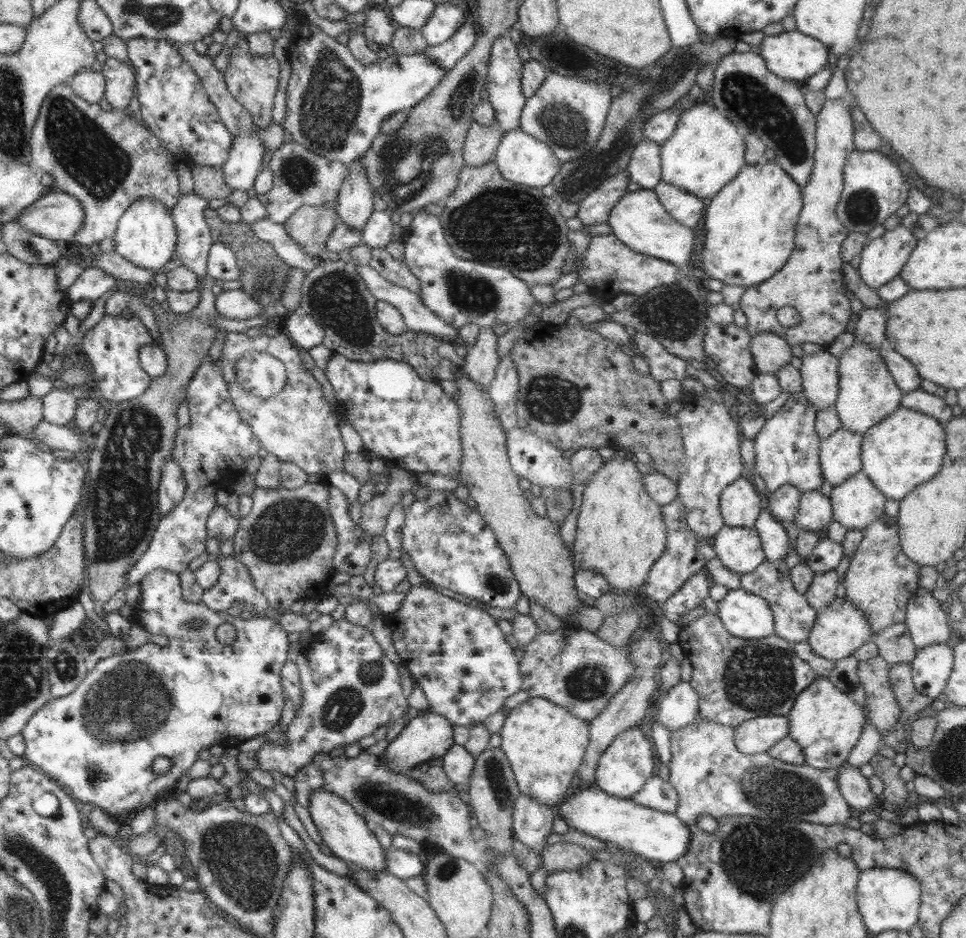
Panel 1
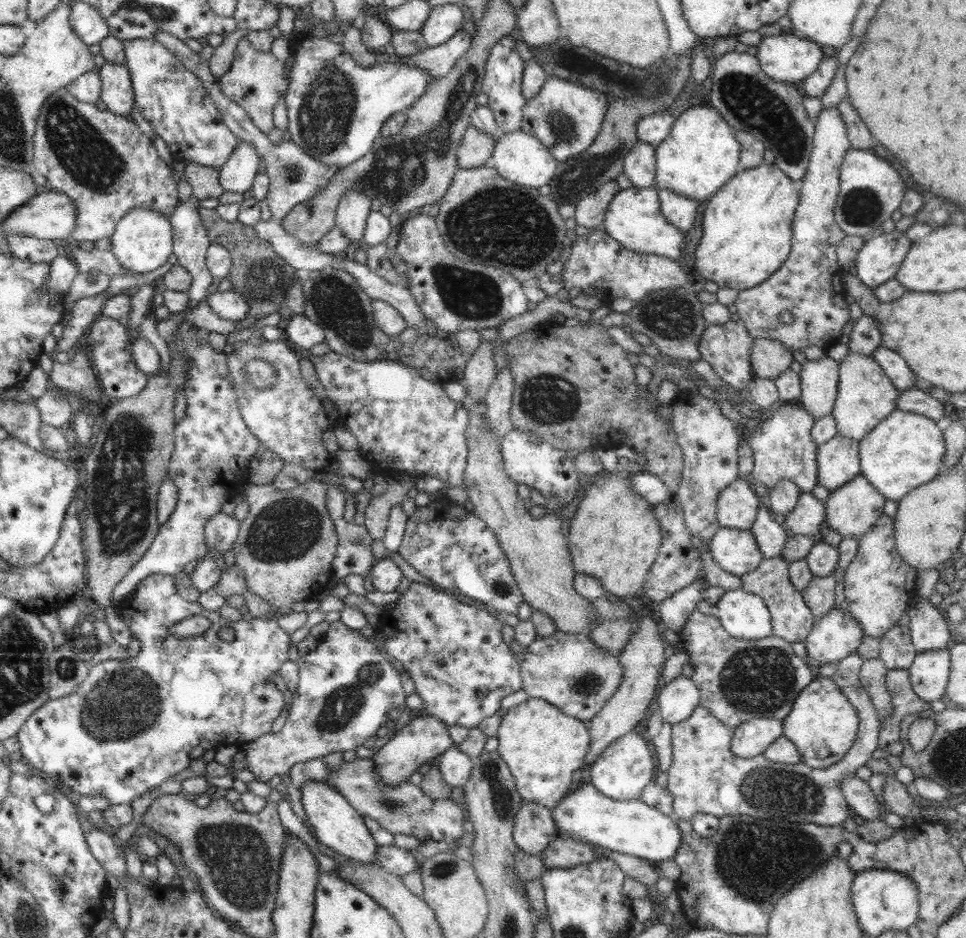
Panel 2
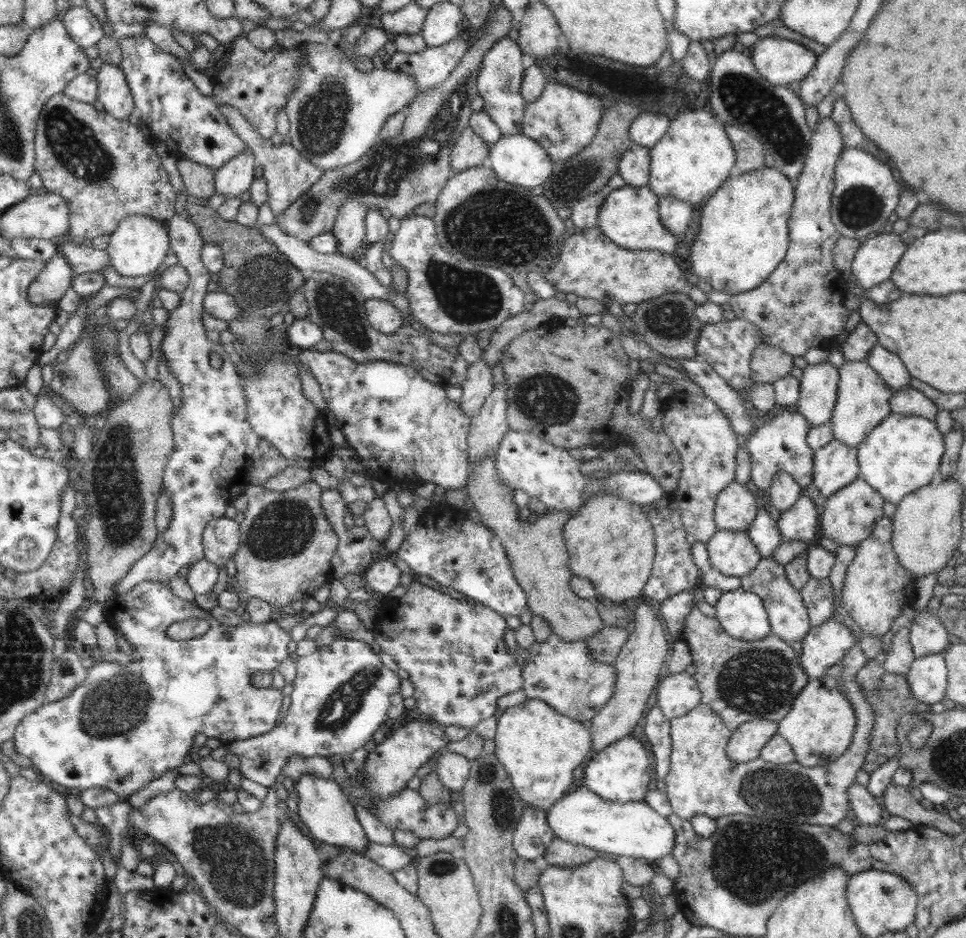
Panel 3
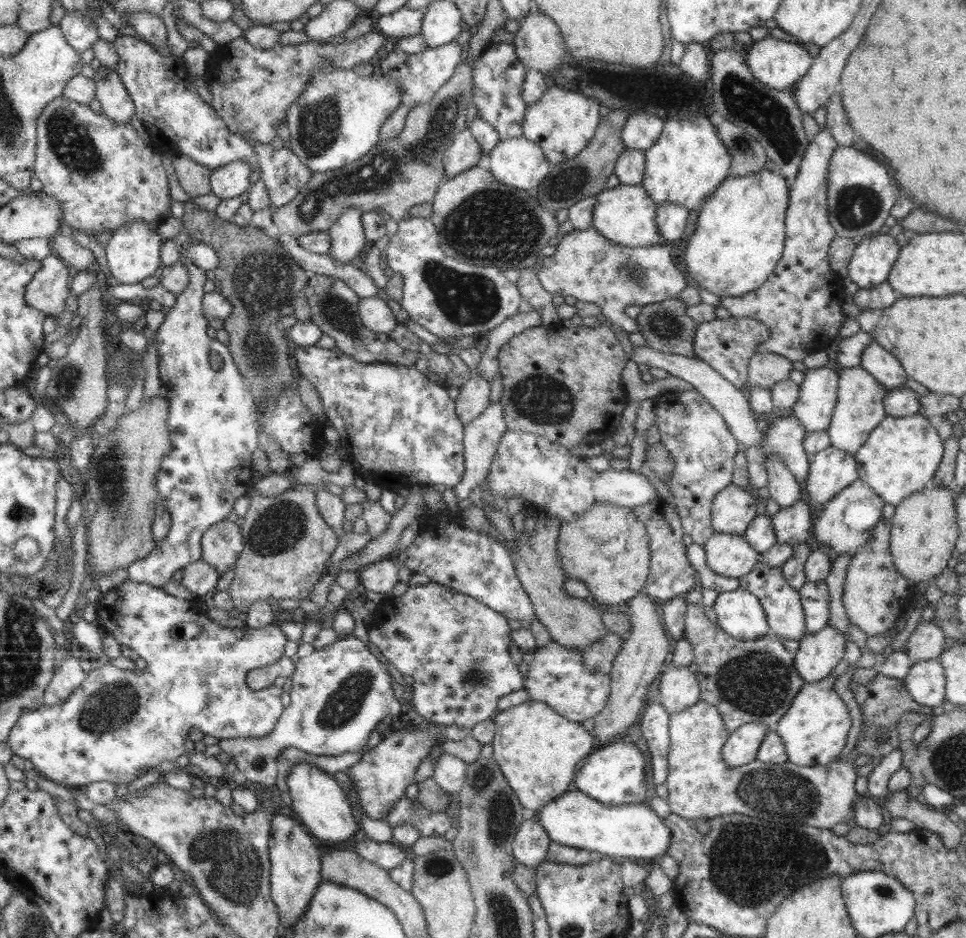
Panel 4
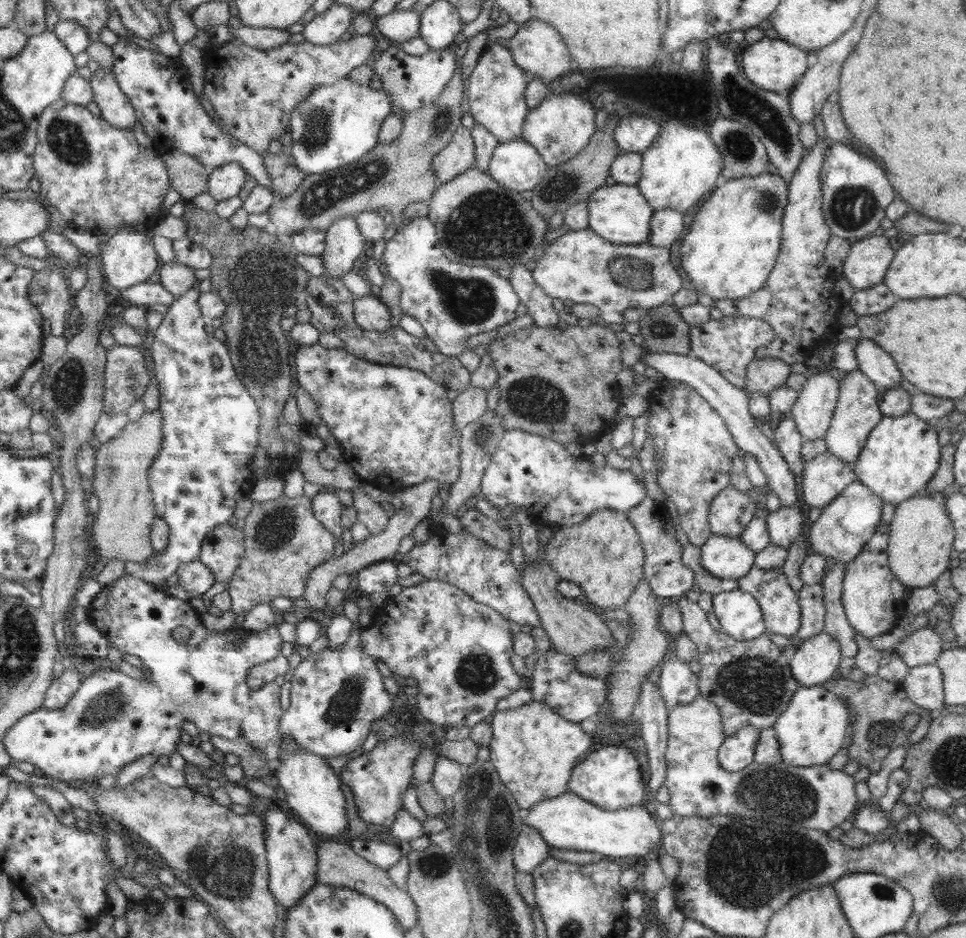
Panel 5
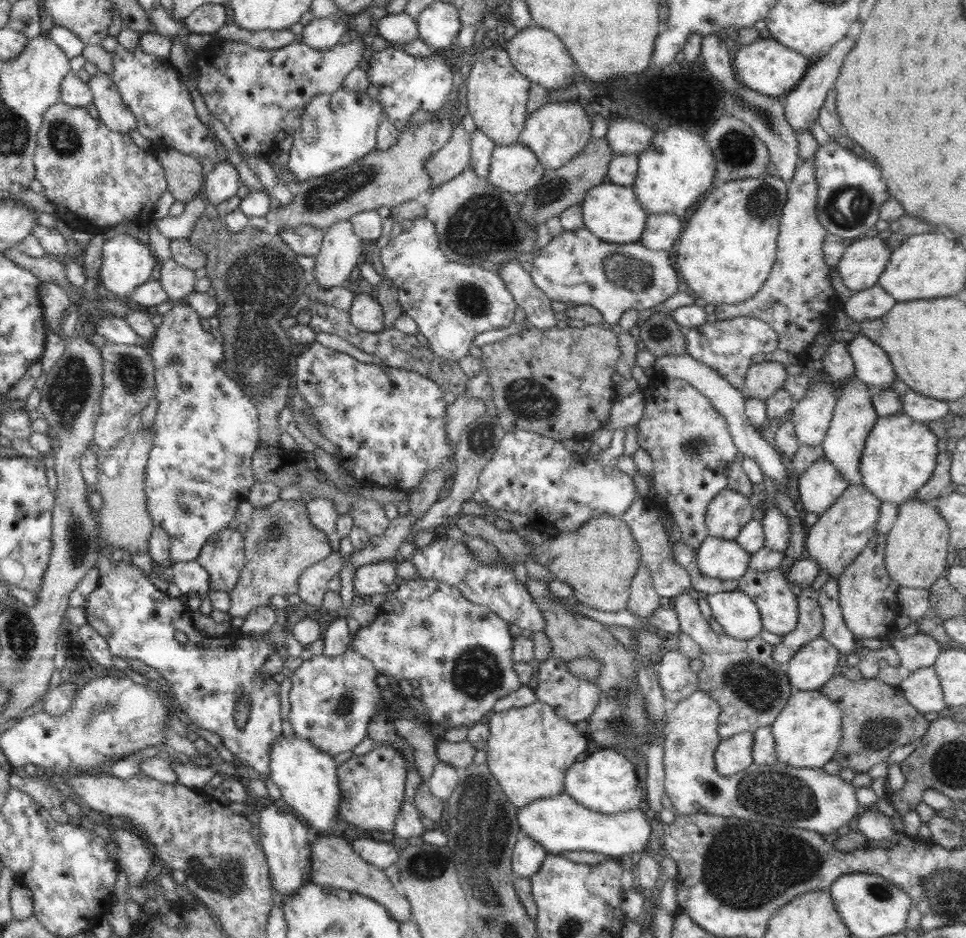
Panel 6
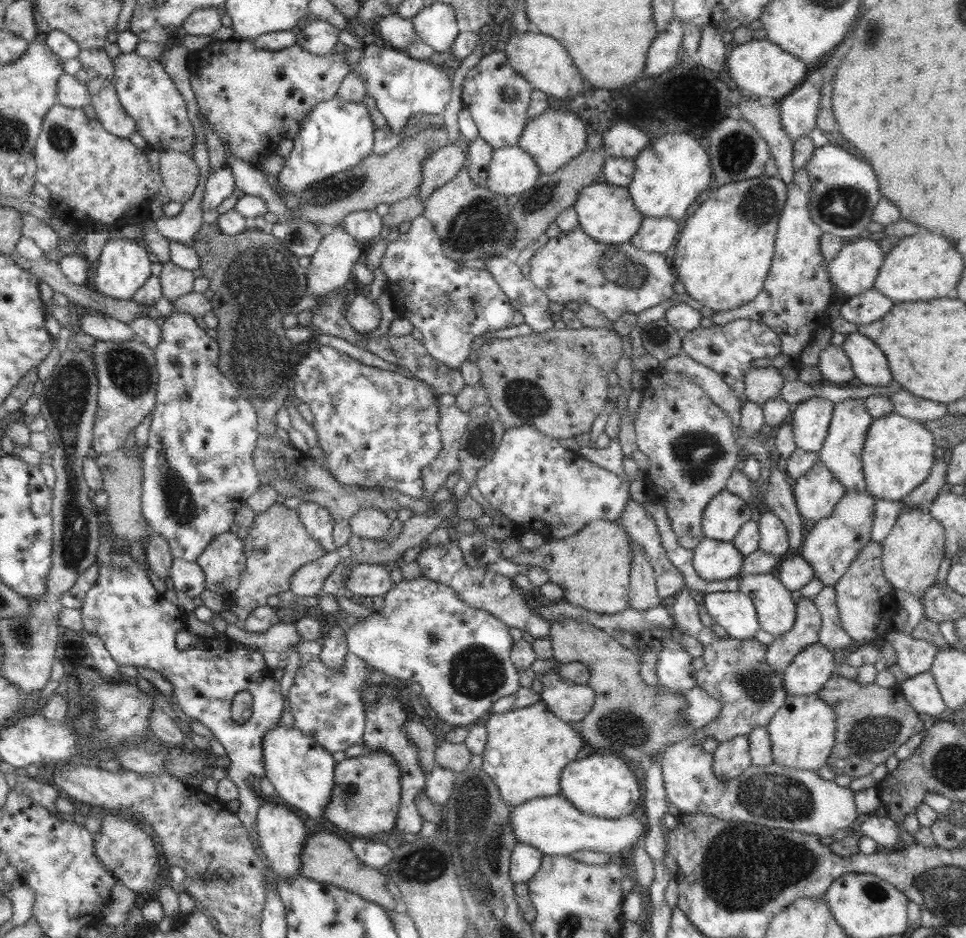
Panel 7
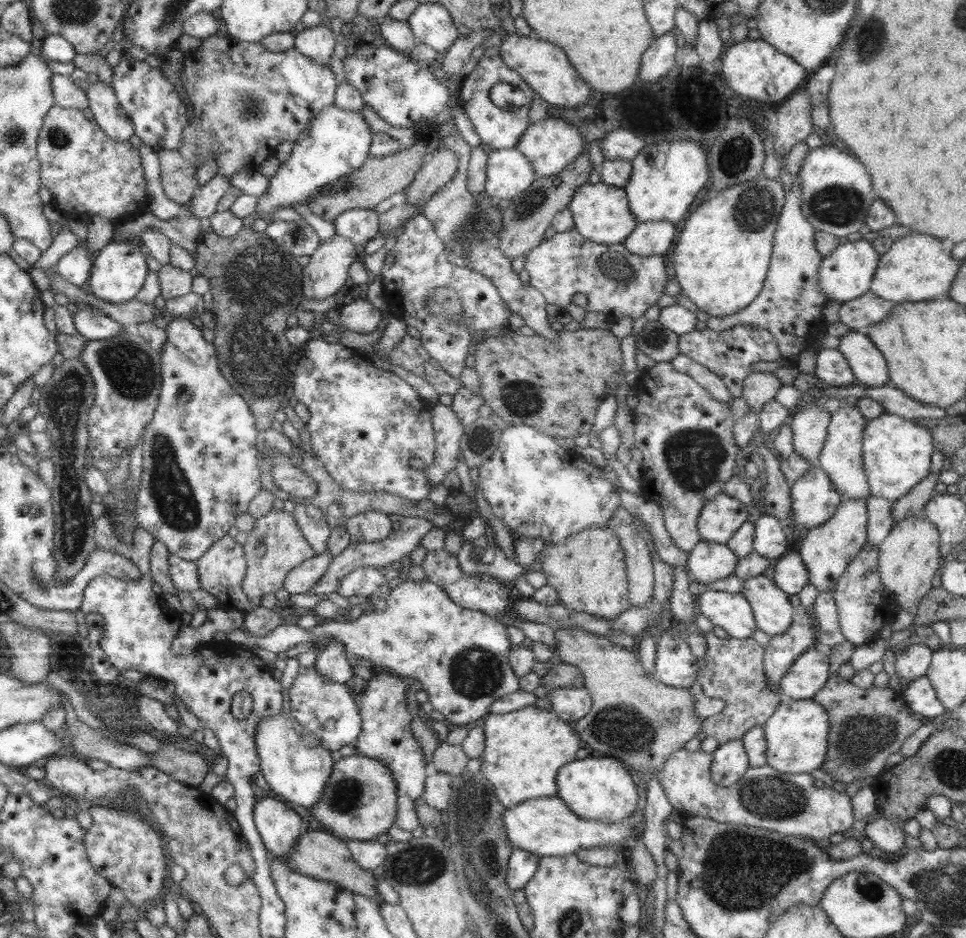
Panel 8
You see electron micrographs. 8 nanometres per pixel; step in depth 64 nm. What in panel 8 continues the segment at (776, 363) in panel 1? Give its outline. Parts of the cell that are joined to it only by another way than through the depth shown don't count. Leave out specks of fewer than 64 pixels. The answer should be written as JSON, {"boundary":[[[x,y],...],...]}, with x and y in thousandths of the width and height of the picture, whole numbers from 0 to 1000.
{"boundary":[[[777,394],[770,406],[768,424],[776,436],[786,439],[796,426],[804,422],[810,412],[800,397]]]}

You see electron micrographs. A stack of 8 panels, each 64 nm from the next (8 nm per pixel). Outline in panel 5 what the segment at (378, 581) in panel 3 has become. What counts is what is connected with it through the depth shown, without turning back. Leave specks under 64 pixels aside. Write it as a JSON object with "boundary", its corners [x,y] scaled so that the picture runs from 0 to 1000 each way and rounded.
{"boundary":[[[400,597],[381,602],[366,612],[366,626],[377,632],[394,632],[411,623],[410,597]]]}

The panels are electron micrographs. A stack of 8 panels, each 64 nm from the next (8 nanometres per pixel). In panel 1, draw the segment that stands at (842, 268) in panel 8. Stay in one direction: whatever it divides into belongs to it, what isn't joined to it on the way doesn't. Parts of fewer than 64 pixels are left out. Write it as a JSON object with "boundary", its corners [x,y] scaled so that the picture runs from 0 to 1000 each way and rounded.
{"boundary":[[[931,239],[905,256],[900,256],[885,278],[890,296],[904,308],[930,295],[951,254],[946,246]]]}

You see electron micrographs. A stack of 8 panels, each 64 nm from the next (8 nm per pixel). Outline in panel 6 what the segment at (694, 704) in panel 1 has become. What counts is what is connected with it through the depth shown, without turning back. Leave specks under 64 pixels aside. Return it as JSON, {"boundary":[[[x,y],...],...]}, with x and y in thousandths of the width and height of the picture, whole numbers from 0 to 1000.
{"boundary":[[[702,693],[687,694],[679,704],[680,723],[694,753],[723,735],[722,716],[715,714],[714,705]]]}

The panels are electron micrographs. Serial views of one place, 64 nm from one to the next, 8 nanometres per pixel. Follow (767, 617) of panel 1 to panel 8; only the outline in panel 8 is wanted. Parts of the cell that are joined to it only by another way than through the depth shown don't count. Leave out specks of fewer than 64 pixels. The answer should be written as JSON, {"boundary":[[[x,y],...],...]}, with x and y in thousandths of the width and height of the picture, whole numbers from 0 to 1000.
{"boundary":[[[732,629],[719,639],[723,654],[749,671],[757,680],[774,681],[783,674],[780,648],[767,631]]]}

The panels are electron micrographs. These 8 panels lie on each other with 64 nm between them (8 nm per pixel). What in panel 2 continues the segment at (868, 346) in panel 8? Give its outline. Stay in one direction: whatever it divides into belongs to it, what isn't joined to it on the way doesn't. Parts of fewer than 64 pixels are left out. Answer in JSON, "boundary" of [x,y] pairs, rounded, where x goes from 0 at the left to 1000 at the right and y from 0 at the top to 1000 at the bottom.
{"boundary":[[[912,368],[902,380],[909,385],[909,390],[921,402],[921,406],[930,417],[947,414],[950,402],[946,401],[946,397],[940,392],[938,384],[932,377]]]}

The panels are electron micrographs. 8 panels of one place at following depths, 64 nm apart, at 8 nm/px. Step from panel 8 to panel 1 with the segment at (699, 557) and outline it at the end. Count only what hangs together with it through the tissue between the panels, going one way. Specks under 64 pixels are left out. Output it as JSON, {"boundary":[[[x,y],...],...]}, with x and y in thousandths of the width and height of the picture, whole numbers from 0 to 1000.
{"boundary":[[[751,559],[735,580],[747,602],[764,612],[778,610],[793,597],[783,562]]]}

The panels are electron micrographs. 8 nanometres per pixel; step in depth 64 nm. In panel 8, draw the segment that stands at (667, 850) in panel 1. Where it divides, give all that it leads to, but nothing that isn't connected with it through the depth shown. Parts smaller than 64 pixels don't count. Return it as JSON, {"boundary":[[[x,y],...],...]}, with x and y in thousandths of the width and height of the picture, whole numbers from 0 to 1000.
{"boundary":[[[576,848],[547,852],[534,859],[525,861],[520,870],[524,880],[524,890],[531,903],[551,908],[554,912],[586,913],[605,904],[621,902],[645,902],[657,897],[654,873],[642,877],[625,877],[605,873]]]}

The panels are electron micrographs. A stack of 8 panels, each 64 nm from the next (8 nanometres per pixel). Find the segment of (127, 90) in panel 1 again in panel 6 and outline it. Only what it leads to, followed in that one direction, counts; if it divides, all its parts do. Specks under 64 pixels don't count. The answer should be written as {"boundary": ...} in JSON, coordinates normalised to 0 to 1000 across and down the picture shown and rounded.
{"boundary":[[[101,76],[91,85],[96,100],[96,111],[101,116],[102,128],[117,141],[134,143],[142,136],[142,127],[126,108],[115,80]]]}

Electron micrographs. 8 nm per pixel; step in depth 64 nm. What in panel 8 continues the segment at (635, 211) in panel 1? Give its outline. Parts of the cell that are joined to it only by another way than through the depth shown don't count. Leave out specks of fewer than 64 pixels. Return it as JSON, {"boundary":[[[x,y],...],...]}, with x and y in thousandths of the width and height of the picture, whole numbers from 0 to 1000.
{"boundary":[[[608,195],[600,198],[588,223],[592,225],[594,231],[594,243],[608,256],[618,260],[641,260],[648,257],[648,252],[658,243],[660,235],[656,232],[656,227],[650,221],[650,210],[646,200],[634,199],[629,196]]]}

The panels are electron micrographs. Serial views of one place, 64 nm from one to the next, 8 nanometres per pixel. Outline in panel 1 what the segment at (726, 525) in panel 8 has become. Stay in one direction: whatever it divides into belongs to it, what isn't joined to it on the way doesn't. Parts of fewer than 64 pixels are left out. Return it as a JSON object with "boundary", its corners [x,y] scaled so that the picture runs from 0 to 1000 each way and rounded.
{"boundary":[[[767,507],[748,522],[745,542],[749,559],[759,562],[781,562],[792,538],[792,528],[783,523],[778,512]]]}

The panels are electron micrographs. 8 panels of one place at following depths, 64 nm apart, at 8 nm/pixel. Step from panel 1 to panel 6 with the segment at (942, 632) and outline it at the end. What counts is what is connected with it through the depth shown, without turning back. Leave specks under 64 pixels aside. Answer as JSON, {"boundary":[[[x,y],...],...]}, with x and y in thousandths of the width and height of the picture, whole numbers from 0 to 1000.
{"boundary":[[[961,676],[932,678],[923,687],[932,700],[932,709],[937,717],[950,712],[963,712],[974,697],[975,687]]]}

